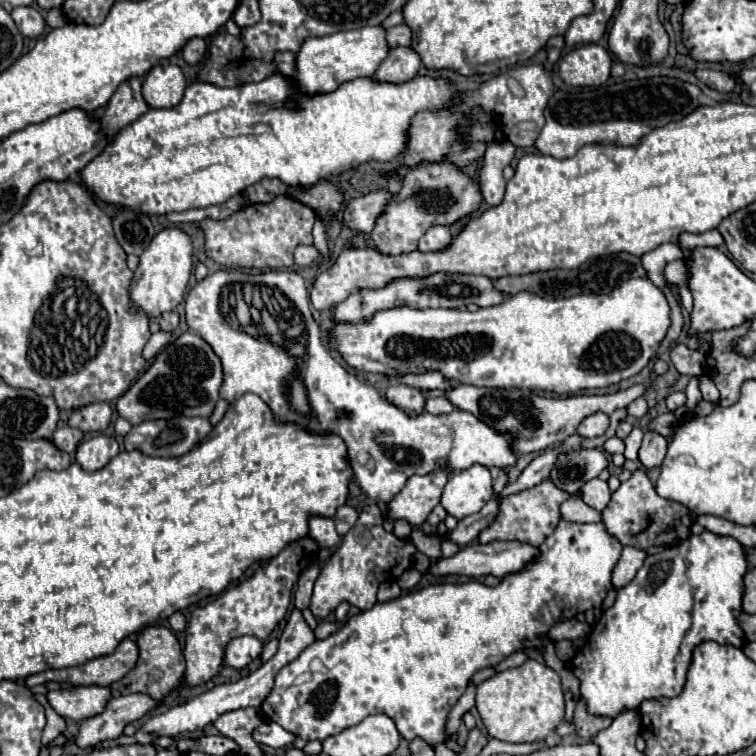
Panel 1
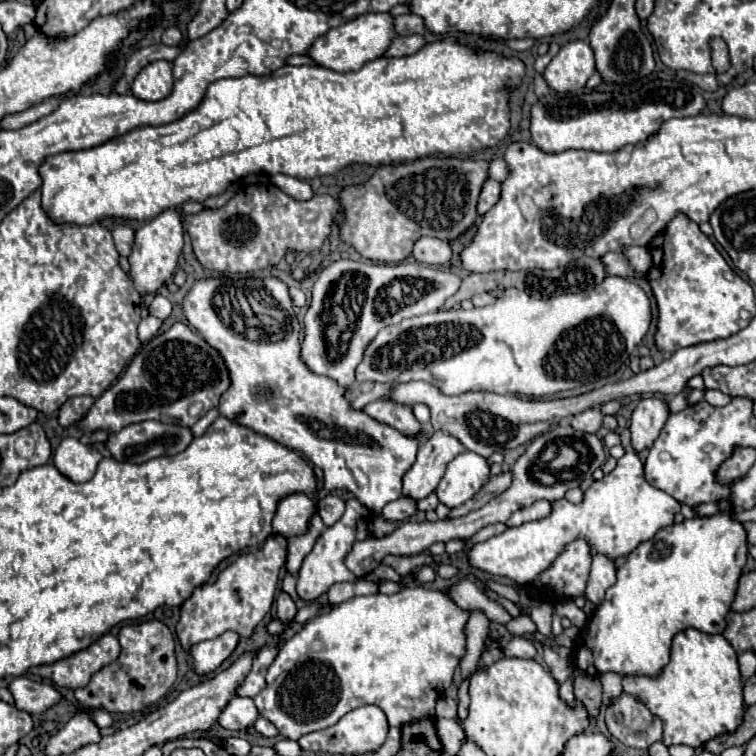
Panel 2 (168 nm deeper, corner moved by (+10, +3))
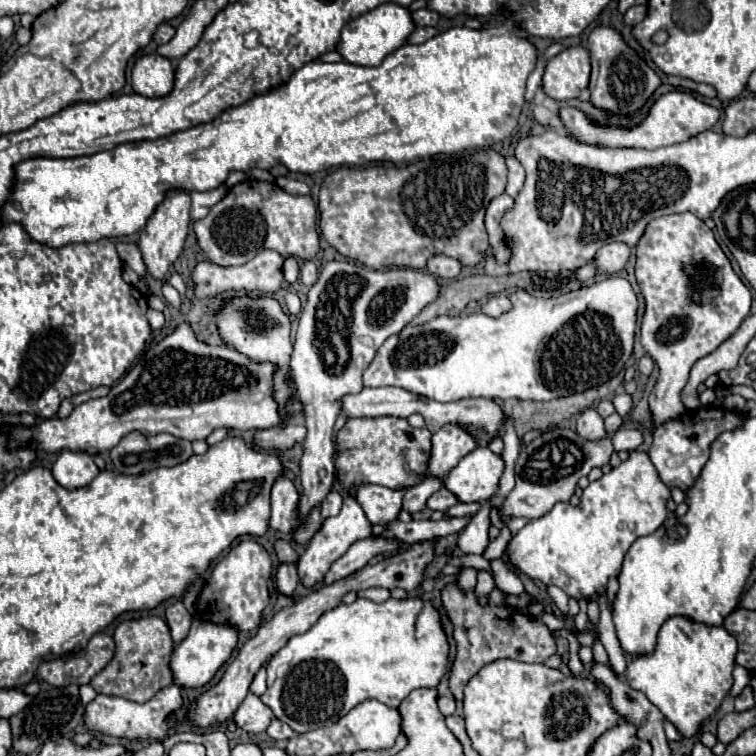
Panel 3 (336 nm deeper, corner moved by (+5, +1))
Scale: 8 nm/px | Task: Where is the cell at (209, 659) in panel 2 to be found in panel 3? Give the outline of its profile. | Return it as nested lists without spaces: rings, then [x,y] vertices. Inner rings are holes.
[[[197,616],[191,622],[189,636],[175,646],[171,658],[171,670],[175,674],[175,684],[185,688],[199,688],[205,686],[215,672],[227,662],[231,652],[237,646],[237,632],[231,626],[219,626],[213,622],[203,622]]]

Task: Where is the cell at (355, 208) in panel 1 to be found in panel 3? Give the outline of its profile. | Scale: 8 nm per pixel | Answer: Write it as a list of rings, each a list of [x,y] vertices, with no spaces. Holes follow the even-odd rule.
[[[245,180],[229,190],[229,194],[217,202],[209,214],[203,220],[193,222],[193,230],[197,234],[197,244],[209,258],[209,262],[215,262],[217,266],[243,266],[255,254],[263,250],[275,250],[283,258],[295,256],[301,260],[311,260],[319,252],[319,208],[317,202],[311,196],[293,196],[285,190],[281,190],[275,182],[261,182],[261,180]]]

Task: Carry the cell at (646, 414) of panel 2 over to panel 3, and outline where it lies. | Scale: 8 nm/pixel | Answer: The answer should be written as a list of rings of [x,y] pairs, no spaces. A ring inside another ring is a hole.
[[[691,212],[651,220],[635,248],[635,276],[647,302],[641,324],[641,344],[661,370],[649,394],[651,420],[659,426],[669,420],[679,420],[685,414],[687,408],[679,392],[689,378],[691,366],[735,334],[749,316],[753,298],[749,288],[733,272],[713,230]]]

